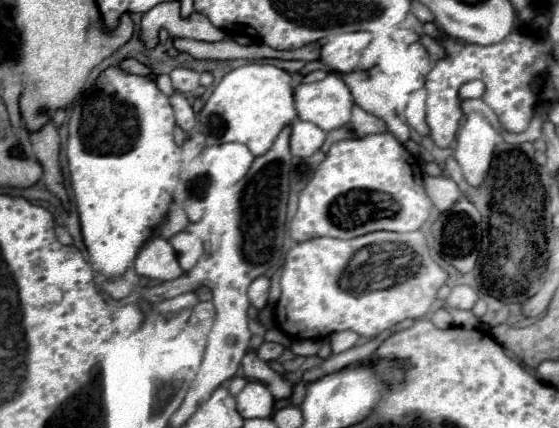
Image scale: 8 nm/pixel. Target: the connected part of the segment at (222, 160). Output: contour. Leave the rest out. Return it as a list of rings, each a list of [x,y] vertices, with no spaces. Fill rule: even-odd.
[[[217,144],[203,152],[203,160],[209,166],[209,176],[221,186],[233,186],[251,168],[255,156],[245,144]]]

